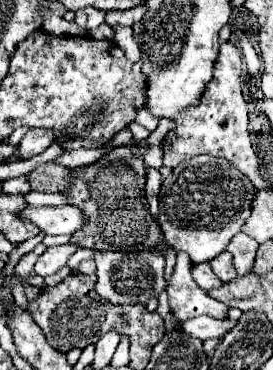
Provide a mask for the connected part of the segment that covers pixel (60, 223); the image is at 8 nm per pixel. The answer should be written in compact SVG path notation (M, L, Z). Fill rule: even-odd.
M74 205L62 207L28 207L22 213L24 219L36 223L48 235L72 235L88 223L88 217L82 209Z

